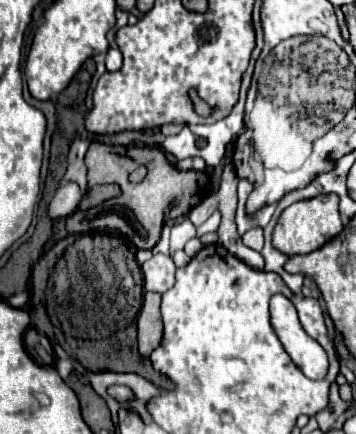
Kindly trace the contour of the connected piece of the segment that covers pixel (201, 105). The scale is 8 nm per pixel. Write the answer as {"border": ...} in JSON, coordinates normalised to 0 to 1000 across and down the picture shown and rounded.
{"border":[[[548,205],[531,210],[531,221],[542,235],[542,249],[548,249],[548,258],[553,258],[559,267],[581,267],[581,263],[593,263],[593,244],[587,244],[576,230],[565,230],[565,226],[553,221]]]}

